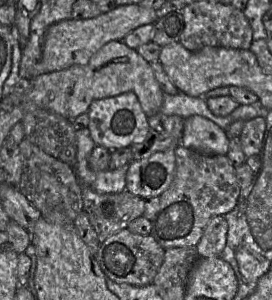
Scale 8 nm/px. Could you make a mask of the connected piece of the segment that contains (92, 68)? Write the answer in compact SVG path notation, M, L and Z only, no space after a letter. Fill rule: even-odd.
M110 41L90 58L87 65L72 65L63 70L31 78L30 99L38 107L72 121L86 113L92 101L129 91L135 93L148 117L160 112L164 92L154 76L150 63L122 41Z

